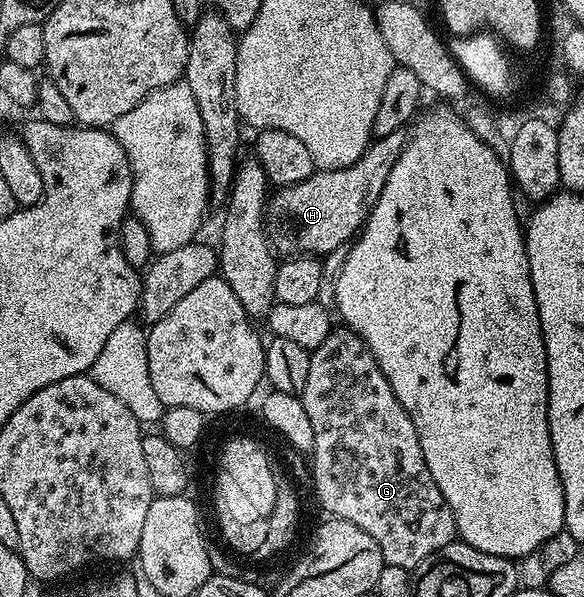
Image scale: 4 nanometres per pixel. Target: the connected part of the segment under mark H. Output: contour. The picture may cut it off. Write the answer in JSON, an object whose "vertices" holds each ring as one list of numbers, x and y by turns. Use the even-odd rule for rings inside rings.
{"vertices":[[404,130,386,134,373,139,361,159,350,166,333,172,315,171,310,178,306,178,302,182,285,188,276,188,266,205,266,227,273,249,284,258,294,256,325,258,332,252,341,251,363,229,364,221,368,219,370,205,382,194,382,186,386,186,386,178,390,174,394,162,398,162,404,145,408,143,409,139,409,133]]}

